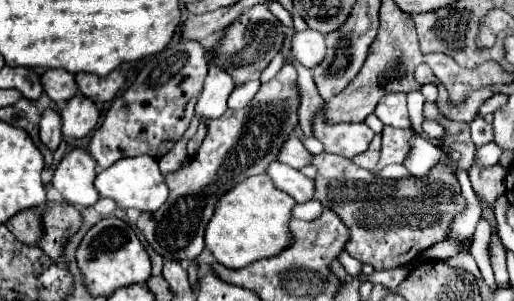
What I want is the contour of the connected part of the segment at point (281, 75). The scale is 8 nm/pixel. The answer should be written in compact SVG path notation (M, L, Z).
M284 65L274 79L264 83L252 103L244 109L228 109L218 119L204 119L208 135L202 141L198 155L188 167L166 175L170 195L166 203L154 213L140 213L138 229L150 247L164 259L194 261L204 249L204 229L212 217L216 201L238 181L266 173L294 125L298 123L298 87L296 69Z

